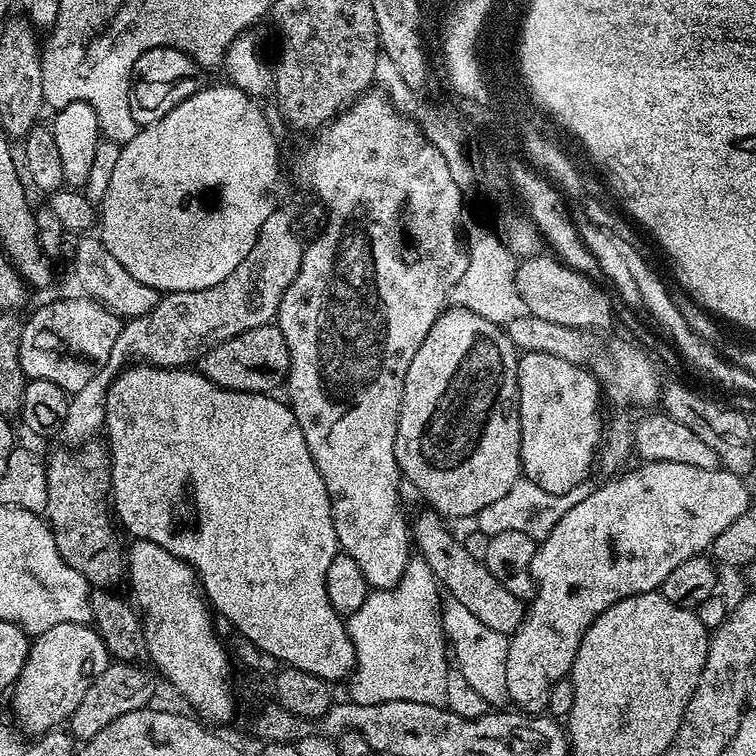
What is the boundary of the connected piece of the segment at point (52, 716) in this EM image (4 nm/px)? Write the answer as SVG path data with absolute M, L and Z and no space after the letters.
M62 622L62 626L54 626L42 634L38 634L28 645L26 666L22 666L22 674L18 674L15 684L10 689L12 695L12 712L20 723L22 731L28 738L35 738L59 729L63 722L71 721L74 710L78 710L78 702L82 702L86 690L94 686L94 678L102 674L110 663L110 657L102 638L95 627L74 622Z

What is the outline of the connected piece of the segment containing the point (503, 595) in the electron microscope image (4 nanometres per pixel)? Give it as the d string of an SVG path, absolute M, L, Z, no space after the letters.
M471 551L467 554L438 554L438 572L432 573L447 595L458 598L458 602L462 602L462 606L466 606L466 610L470 610L478 622L490 626L490 630L498 630L498 634L510 637L519 629L526 609L525 601L510 594L510 590L506 590L506 586L502 586L502 582L490 574L483 562L477 557L475 560Z

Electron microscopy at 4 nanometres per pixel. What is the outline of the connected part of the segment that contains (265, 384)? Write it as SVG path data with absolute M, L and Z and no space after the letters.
M275 323L264 324L204 349L198 361L198 370L210 382L226 390L272 394L279 384L281 387L288 379L290 350L286 350L286 338L282 338L280 327Z

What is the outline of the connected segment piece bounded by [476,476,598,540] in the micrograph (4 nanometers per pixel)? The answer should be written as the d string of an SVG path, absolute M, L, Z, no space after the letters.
M521 476L514 482L514 485L510 486L506 494L479 511L476 523L484 532L483 535L487 537L501 533L503 530L522 530L531 535L533 539L544 539L568 510L594 492L598 487L597 481L594 480L592 478L583 480L582 483L568 490L566 494L550 494L537 483L530 482L527 477Z

